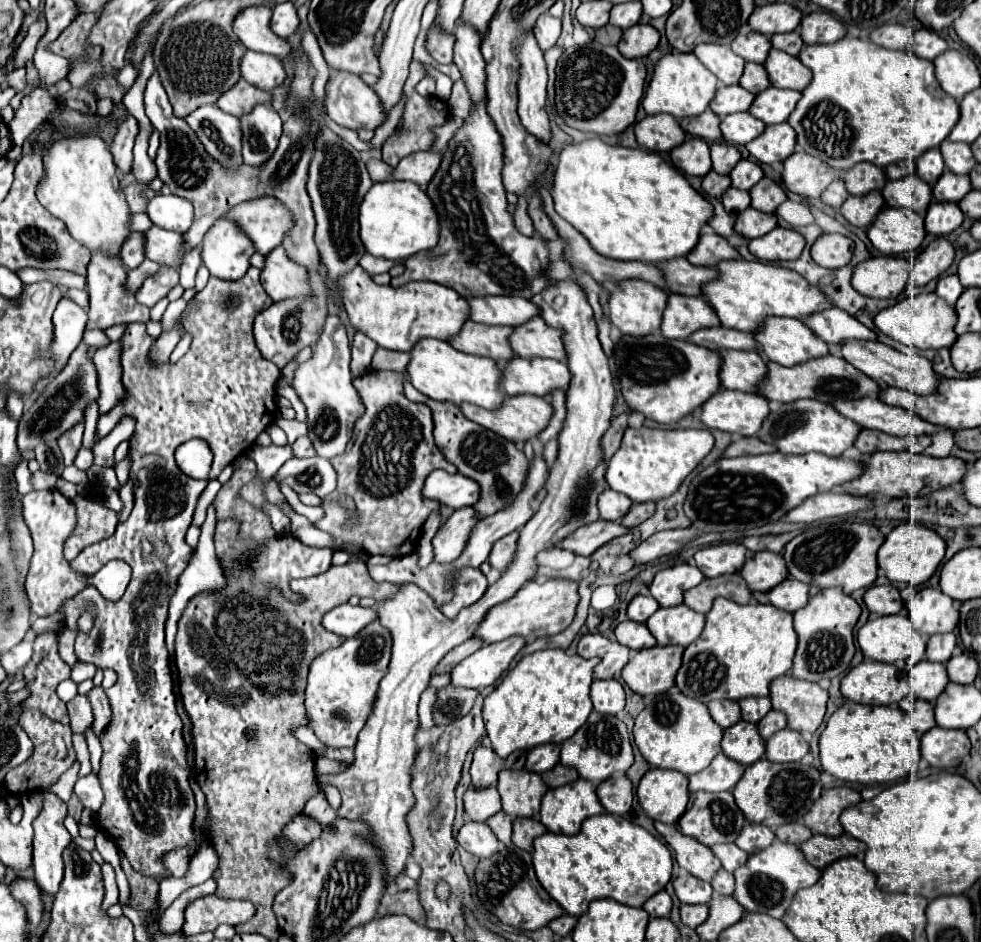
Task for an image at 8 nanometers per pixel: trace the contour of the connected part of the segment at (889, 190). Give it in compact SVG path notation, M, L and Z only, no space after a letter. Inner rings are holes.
M908 175L898 181L888 181L882 189L882 197L890 207L908 207L924 215L932 201L932 189L918 175Z

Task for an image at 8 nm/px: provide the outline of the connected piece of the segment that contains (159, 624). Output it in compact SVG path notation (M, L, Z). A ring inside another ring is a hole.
M250 267L248 273L246 273L246 277L238 279L238 281L222 281L222 279L210 277L210 281L208 281L208 285L206 285L206 297L200 297L200 299L206 299L206 309L192 309L192 345L190 345L188 353L186 353L176 365L166 363L166 365L160 365L160 367L152 367L152 365L148 363L148 351L150 351L154 339L146 333L146 327L144 327L142 323L132 323L132 325L128 325L126 335L120 339L120 341L122 341L122 347L124 347L124 349L122 349L122 377L124 377L126 396L109 413L100 416L100 421L98 421L98 437L106 437L106 435L114 429L114 425L125 415L136 417L136 431L134 431L134 435L130 437L130 447L132 447L132 451L130 451L130 455L132 455L130 479L134 479L134 483L136 483L136 485L134 485L136 501L134 501L134 509L132 509L130 517L128 517L124 523L118 523L116 533L114 533L112 537L108 537L108 539L104 539L104 541L98 541L98 543L94 543L94 545L90 545L90 547L86 547L70 565L72 565L74 571L80 571L80 573L90 575L90 573L96 573L98 569L102 569L110 559L122 559L122 561L126 561L126 563L132 567L132 579L130 579L130 583L128 583L128 587L126 587L126 593L124 593L118 601L108 601L108 599L104 599L96 587L88 585L84 591L80 591L76 597L72 597L70 601L66 601L66 603L62 605L62 607L66 609L66 625L68 625L68 627L76 627L76 621L78 621L78 617L80 617L82 611L92 609L92 611L96 613L96 615L94 615L94 627L92 627L88 633L78 633L78 637L76 637L76 657L78 657L78 661L92 663L96 665L96 667L102 669L114 669L114 671L118 673L116 685L112 687L112 691L106 691L106 695L108 695L108 699L110 699L110 707L112 707L112 723L110 723L110 727L106 729L106 733L102 735L102 749L104 749L104 755L102 755L102 767L100 767L98 779L100 779L100 785L102 785L102 791L104 791L106 801L104 801L102 809L98 811L98 825L102 827L102 831L106 831L106 833L114 839L116 847L124 851L124 855L128 857L128 861L132 863L132 867L134 867L138 873L142 873L142 875L146 875L146 877L152 877L152 879L156 879L156 881L162 881L162 879L166 879L166 877L172 875L172 873L166 869L166 865L162 863L162 857L164 857L166 853L170 853L170 851L174 851L174 849L180 849L180 847L194 847L194 845L196 845L196 837L194 837L194 829L192 829L194 811L196 811L196 801L194 801L194 793L192 793L190 783L188 783L186 743L184 743L184 737L182 737L182 721L180 721L180 717L178 717L178 713L176 713L176 697L174 697L174 691L172 691L170 665L168 665L168 651L166 651L166 645L164 645L164 623L166 623L166 619L168 619L168 601L170 601L170 597L172 597L174 591L176 591L178 577L182 575L182 571L186 569L190 557L194 555L194 549L184 541L184 535L186 535L186 529L190 527L194 507L196 507L198 499L207 486L208 481L186 477L186 475L178 469L178 465L176 465L176 461L174 461L174 451L176 451L178 445L190 441L190 439L194 439L194 437L205 440L213 453L212 469L210 469L208 479L216 479L218 473L220 473L228 463L232 463L238 455L242 455L244 451L248 451L248 449L252 447L254 441L256 441L256 437L274 421L274 415L276 415L276 383L278 383L278 379L280 379L280 369L278 369L274 363L266 361L266 359L260 355L260 351L258 351L258 347L256 347L256 343L254 343L254 337L252 337L252 323L254 323L254 317L256 317L260 311L264 311L266 307L272 305L272 299L266 295L266 291L264 291L262 285L260 285L260 269Z

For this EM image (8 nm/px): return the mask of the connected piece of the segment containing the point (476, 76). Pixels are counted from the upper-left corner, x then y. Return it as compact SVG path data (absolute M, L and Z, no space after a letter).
M458 21L456 27L456 45L454 45L454 63L458 65L466 89L472 97L472 105L486 99L486 63L480 53L480 35L476 29Z

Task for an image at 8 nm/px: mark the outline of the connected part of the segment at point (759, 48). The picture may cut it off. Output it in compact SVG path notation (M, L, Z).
M748 24L738 29L738 37L732 41L732 51L752 63L764 63L770 49L770 39L753 31Z

